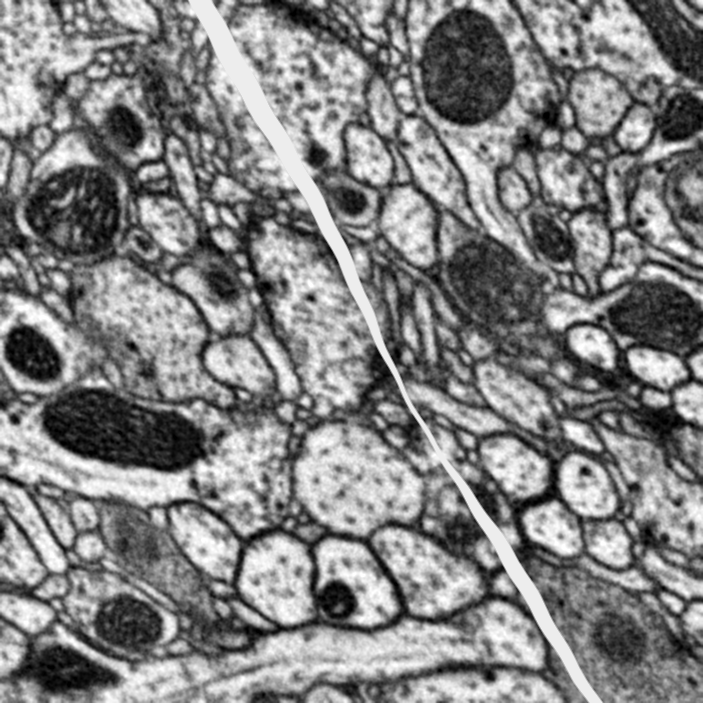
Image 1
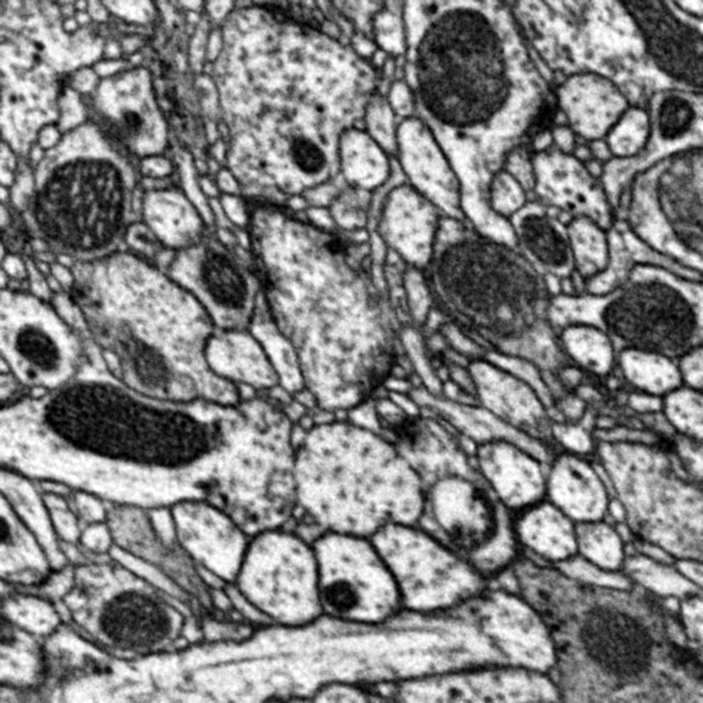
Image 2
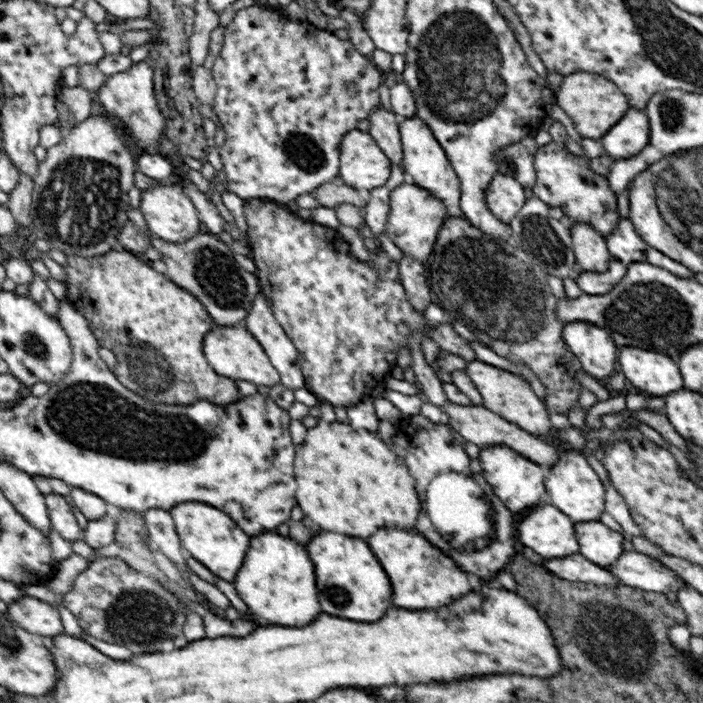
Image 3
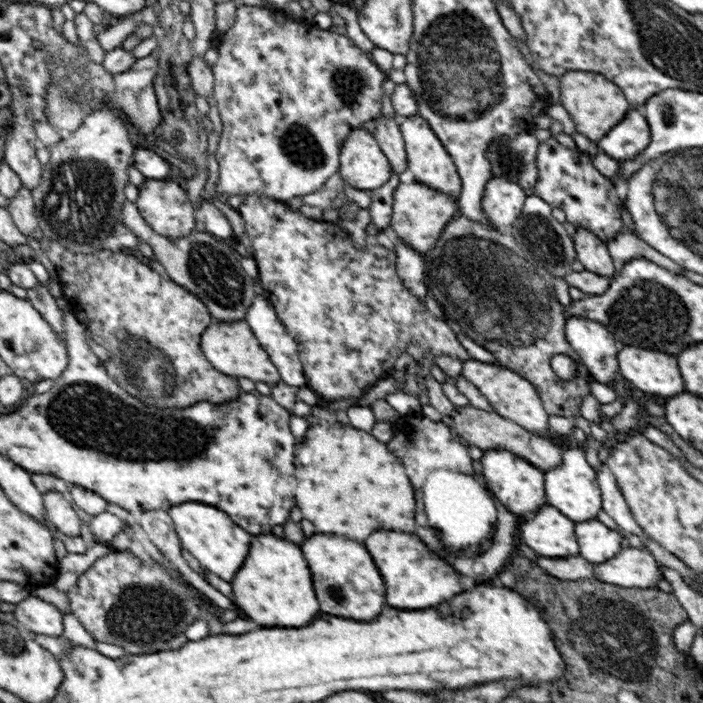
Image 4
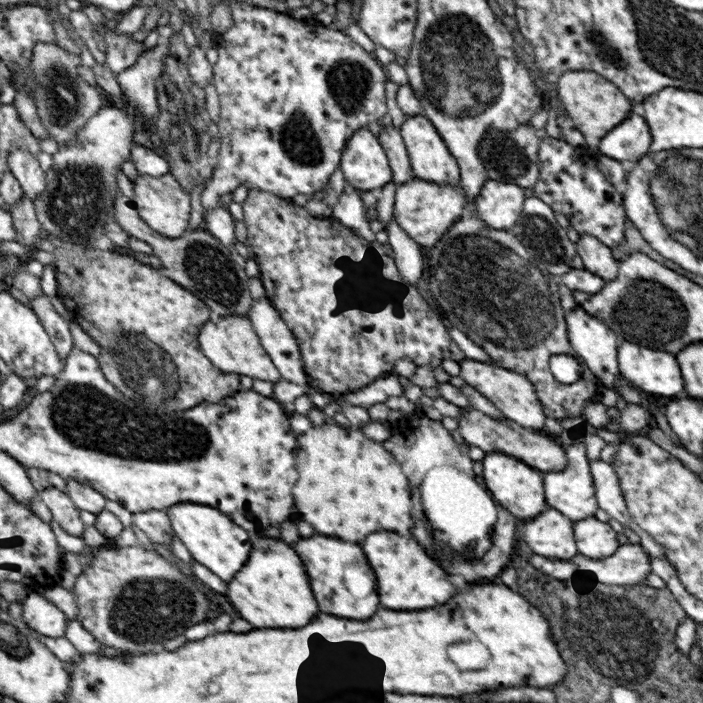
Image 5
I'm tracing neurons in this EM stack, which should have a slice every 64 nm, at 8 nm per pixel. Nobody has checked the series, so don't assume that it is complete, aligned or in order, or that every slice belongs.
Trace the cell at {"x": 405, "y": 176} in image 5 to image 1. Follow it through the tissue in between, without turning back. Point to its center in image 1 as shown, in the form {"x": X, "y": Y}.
{"x": 385, "y": 115}

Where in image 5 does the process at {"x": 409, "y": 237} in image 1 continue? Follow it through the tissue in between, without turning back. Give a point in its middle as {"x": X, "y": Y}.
{"x": 424, "y": 210}

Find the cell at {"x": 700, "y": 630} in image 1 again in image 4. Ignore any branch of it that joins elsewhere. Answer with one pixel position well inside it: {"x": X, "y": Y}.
{"x": 701, "y": 612}

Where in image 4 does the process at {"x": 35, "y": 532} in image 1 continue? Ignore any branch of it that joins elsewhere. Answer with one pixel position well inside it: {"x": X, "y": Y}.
{"x": 17, "y": 484}

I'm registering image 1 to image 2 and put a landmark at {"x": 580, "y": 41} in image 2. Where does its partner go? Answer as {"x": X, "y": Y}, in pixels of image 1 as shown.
{"x": 585, "y": 38}

